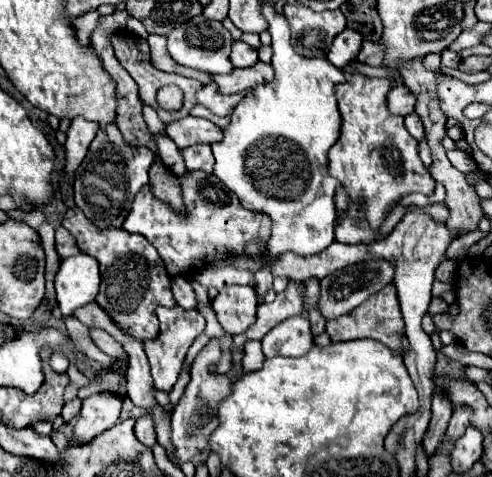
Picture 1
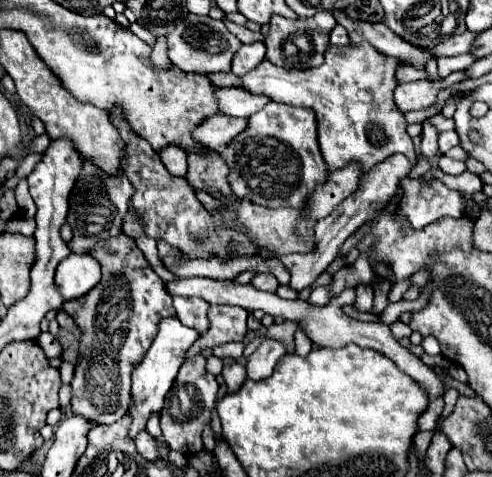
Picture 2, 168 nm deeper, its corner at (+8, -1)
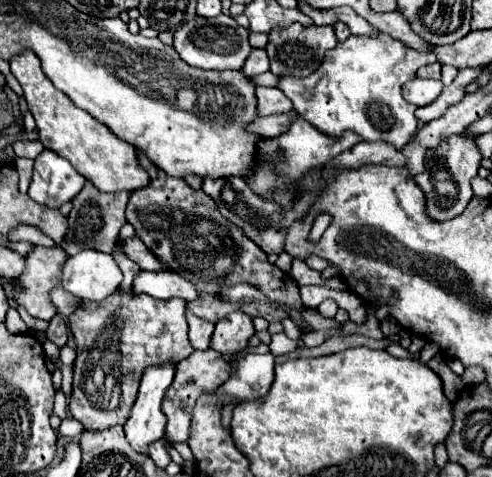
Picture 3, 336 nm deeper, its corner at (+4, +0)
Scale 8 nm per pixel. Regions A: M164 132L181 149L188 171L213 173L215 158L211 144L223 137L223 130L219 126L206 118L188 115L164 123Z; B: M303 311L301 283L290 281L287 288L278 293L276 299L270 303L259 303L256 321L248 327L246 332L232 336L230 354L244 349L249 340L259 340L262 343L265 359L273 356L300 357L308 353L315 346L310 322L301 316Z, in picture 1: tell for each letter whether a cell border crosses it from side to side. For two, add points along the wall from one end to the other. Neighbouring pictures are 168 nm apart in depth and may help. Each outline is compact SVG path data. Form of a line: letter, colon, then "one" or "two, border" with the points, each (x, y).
A: two, border (210, 145), (201, 142), (187, 145), (181, 149)
B: two, border (299, 314), (280, 321), (261, 341)

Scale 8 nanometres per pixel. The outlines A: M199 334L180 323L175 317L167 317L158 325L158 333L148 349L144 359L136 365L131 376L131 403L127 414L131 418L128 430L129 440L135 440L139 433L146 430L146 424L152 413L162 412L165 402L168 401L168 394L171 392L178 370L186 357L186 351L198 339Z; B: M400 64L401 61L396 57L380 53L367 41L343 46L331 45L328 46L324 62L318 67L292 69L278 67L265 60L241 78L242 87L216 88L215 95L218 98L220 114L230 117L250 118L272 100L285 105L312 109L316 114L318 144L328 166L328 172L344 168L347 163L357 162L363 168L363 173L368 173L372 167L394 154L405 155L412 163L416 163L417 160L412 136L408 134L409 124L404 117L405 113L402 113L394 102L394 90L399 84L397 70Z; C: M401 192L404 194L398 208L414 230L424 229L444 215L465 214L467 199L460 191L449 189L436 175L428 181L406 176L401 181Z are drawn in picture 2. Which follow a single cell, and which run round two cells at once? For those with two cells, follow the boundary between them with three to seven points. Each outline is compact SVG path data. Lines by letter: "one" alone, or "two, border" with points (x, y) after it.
A: one
B: two, border (241, 87), (251, 92), (265, 94), (272, 99)
C: one

